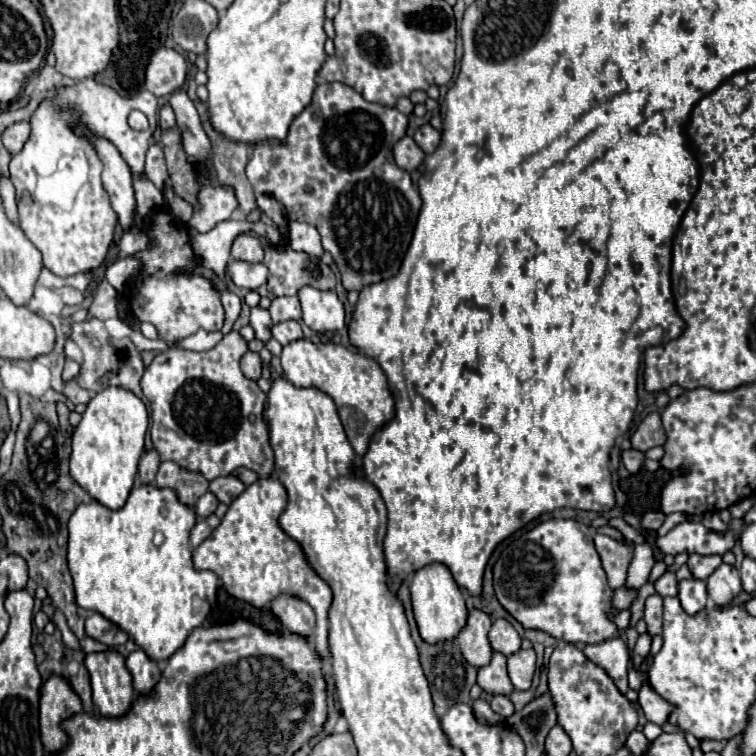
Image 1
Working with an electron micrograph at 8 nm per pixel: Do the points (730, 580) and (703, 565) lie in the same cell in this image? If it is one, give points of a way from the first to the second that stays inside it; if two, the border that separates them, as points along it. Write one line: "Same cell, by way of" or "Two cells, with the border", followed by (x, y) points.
Two cells, with the border (706, 581), (714, 573), (714, 570), (716, 570), (716, 568), (718, 568), (718, 566), (721, 566), (723, 563)

